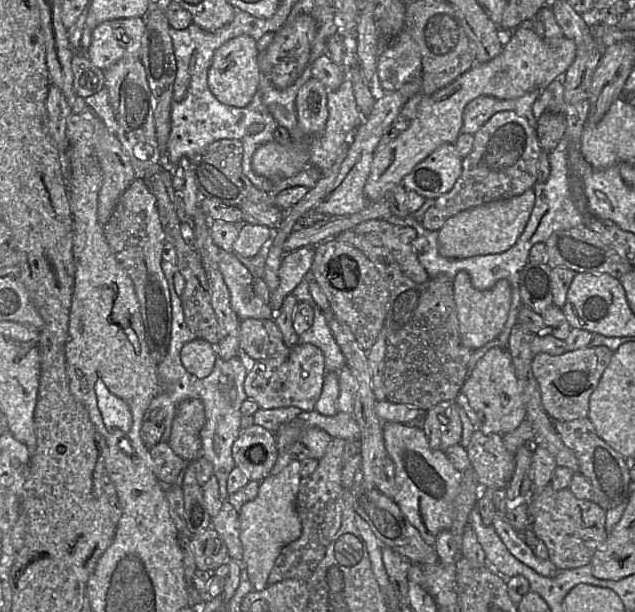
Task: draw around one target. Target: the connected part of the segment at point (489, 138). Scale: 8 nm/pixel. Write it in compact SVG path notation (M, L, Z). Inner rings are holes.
M512 111L498 112L473 136L472 151L462 159L461 176L449 192L434 200L422 218L420 224L429 231L439 231L450 217L462 211L518 196L537 182L542 150L535 128L525 118Z

